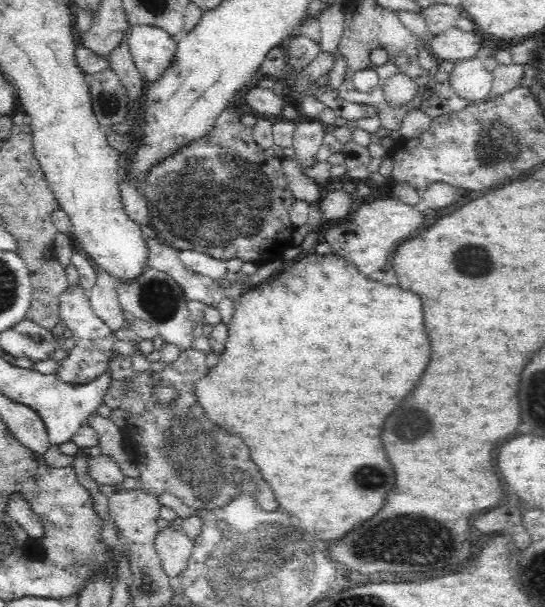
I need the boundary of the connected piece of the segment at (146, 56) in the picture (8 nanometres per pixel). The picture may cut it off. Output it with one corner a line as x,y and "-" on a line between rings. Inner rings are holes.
132,26
129,35
129,49
139,76
153,82
161,78
176,48
176,40
171,39
162,29
151,26

